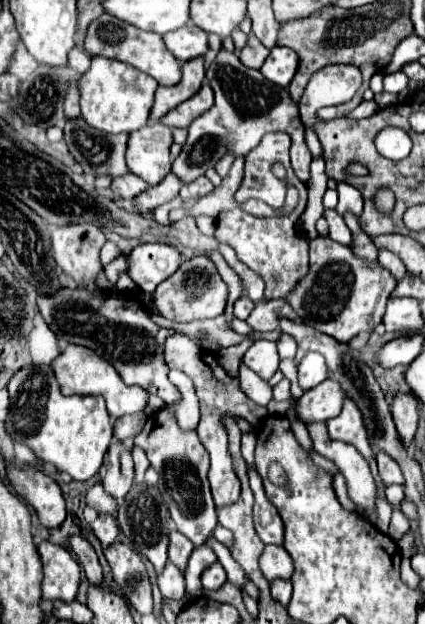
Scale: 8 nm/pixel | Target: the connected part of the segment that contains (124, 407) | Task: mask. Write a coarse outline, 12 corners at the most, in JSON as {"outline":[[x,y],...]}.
{"outline":[[68,345],[52,361],[62,395],[102,395],[114,419],[146,407],[92,349]]}

